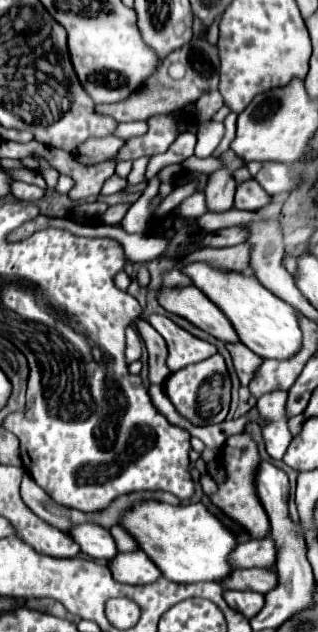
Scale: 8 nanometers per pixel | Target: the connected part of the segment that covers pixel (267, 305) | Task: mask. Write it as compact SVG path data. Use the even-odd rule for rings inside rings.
M189 263L183 267L183 275L187 275L199 291L203 291L211 301L215 301L215 305L225 313L229 323L235 327L239 341L243 345L247 345L259 357L263 357L263 359L287 359L287 357L293 357L301 349L301 329L297 323L297 309L291 309L291 305L287 305L285 301L275 297L255 277L237 273L237 271L219 271L209 263Z

